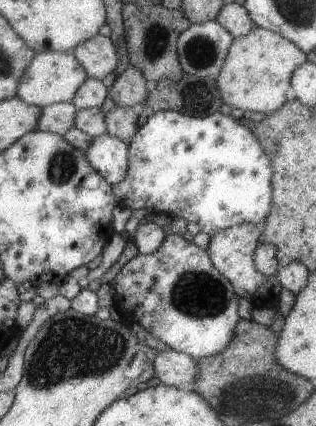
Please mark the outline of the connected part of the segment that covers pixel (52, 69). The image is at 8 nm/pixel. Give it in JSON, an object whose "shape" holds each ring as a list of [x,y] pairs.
{"shape":[[[43,51],[25,73],[18,95],[25,102],[43,108],[57,103],[73,103],[89,78],[88,70],[74,51]]]}

